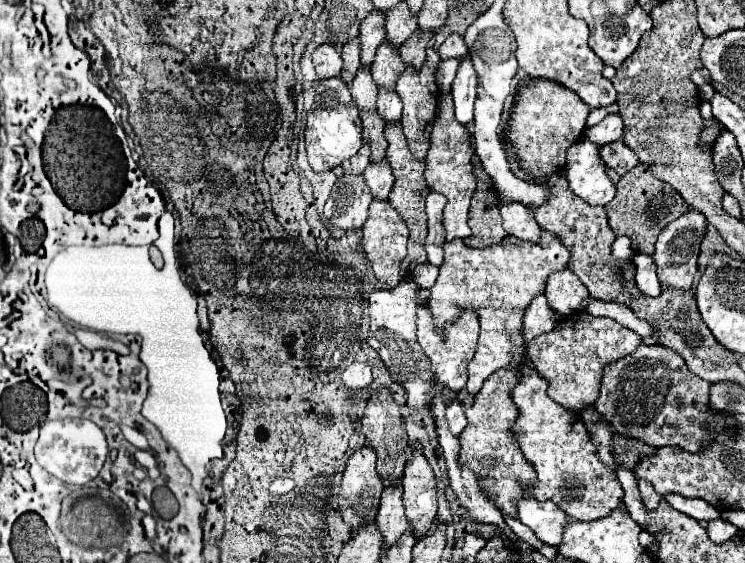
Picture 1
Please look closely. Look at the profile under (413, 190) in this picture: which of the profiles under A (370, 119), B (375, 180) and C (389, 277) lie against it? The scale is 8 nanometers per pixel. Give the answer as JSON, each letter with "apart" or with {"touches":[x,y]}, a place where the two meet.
{"A":{"touches":[386,139]},"B":{"touches":[392,175]},"C":{"touches":[408,233]}}

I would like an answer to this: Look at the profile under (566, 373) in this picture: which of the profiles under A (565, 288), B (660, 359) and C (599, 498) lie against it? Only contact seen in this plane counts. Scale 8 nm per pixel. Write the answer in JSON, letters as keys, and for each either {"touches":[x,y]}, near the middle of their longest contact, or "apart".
{"A":{"touches":[570,314]},"B":{"touches":[604,366]},"C":{"touches":[547,391]}}

